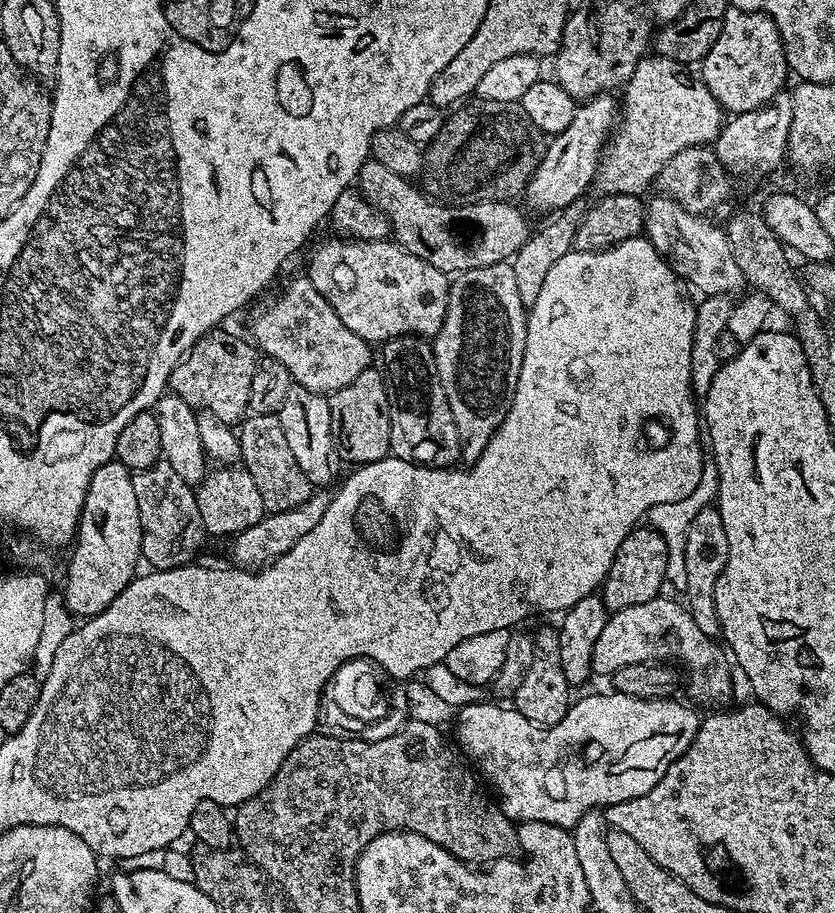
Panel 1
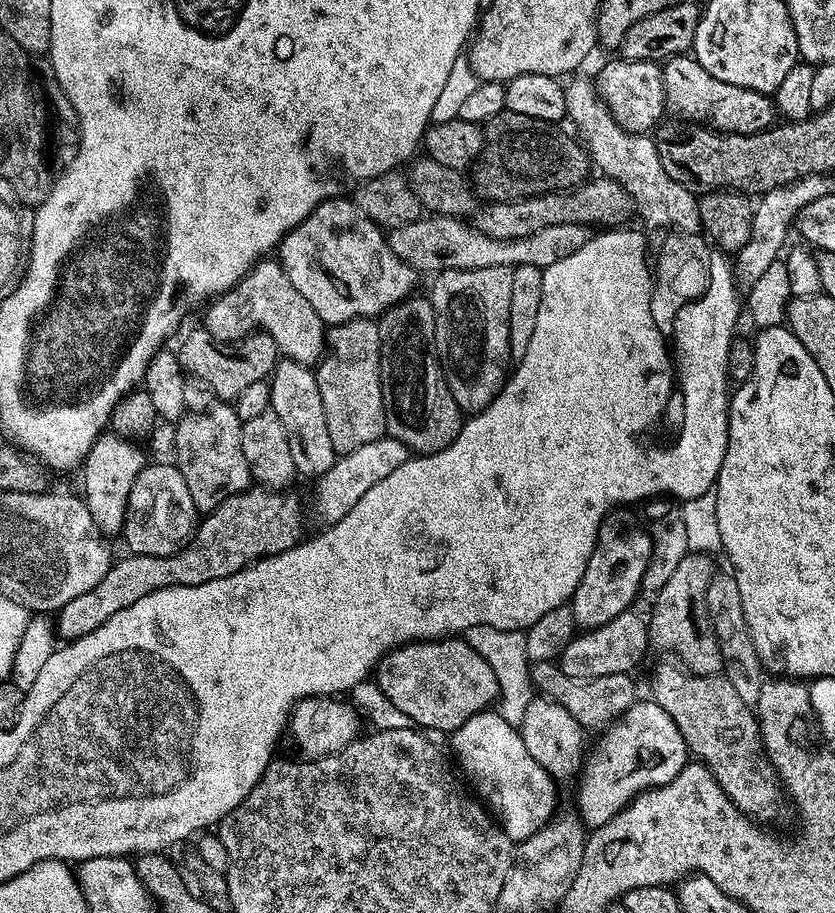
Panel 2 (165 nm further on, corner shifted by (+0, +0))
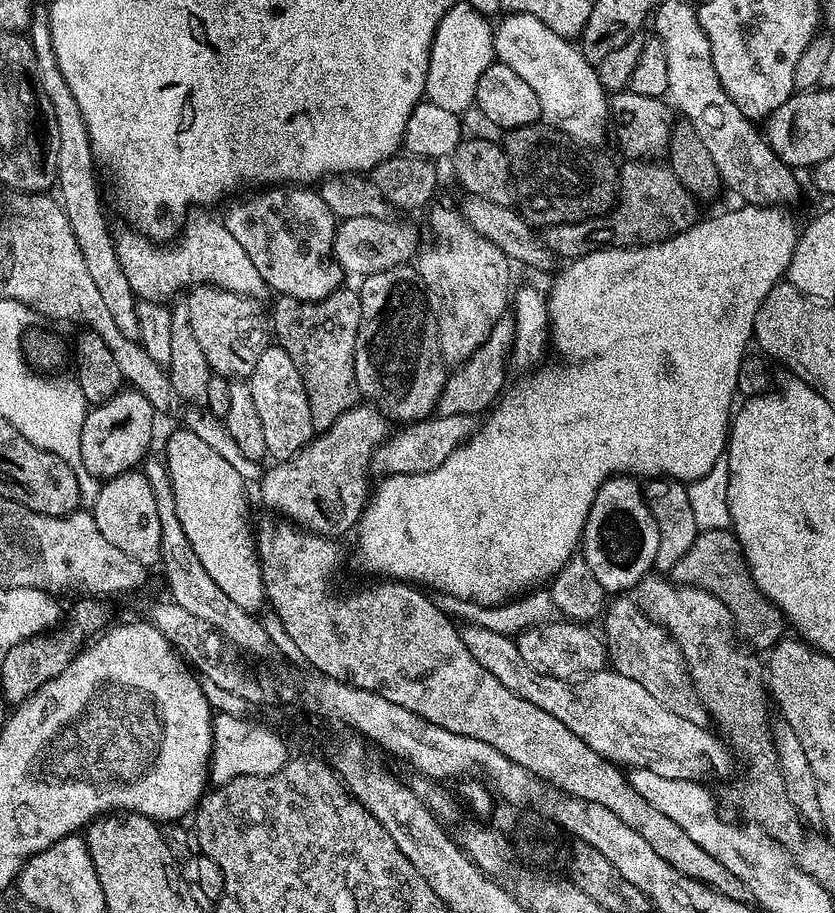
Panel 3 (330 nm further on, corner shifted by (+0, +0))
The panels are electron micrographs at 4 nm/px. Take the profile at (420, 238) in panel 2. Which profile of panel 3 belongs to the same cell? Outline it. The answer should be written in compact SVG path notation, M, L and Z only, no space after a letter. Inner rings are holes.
M383 216L350 217L337 223L332 254L349 277L363 278L375 272L397 268L400 264L408 264L417 255L416 243L420 236L415 226L395 224L390 219Z

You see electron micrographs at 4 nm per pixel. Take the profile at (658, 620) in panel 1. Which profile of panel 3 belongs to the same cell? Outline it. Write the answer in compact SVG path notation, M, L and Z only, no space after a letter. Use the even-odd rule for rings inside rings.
M553 622L527 628L515 637L516 649L532 669L538 670L538 674L546 674L559 680L573 681L594 672L605 671L605 641L600 638L595 640L584 628L587 627L576 622Z

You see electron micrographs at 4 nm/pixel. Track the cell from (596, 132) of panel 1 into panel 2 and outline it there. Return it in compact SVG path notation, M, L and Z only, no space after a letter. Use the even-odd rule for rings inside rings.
M616 58L594 76L594 83L600 99L608 103L608 109L627 132L651 133L665 119L664 69L657 61Z

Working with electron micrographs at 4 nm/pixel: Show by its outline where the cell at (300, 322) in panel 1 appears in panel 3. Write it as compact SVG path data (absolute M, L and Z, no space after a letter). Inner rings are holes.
M211 211L189 212L175 242L154 242L149 236L143 236L135 230L115 233L118 262L126 274L126 282L130 282L137 298L168 302L179 297L189 286L198 284L213 284L215 288L230 290L243 296L263 297L266 285L262 274L258 274L257 267L234 238L234 234L226 230L223 219L216 217L215 220L208 212Z

